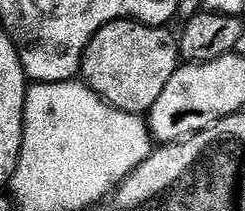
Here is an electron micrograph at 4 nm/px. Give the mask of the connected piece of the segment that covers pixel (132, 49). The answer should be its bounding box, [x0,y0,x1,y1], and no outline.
[82,20,181,115]

